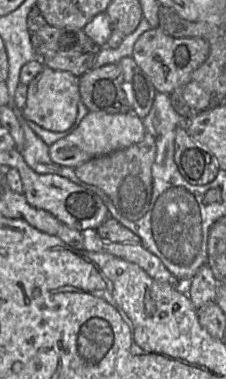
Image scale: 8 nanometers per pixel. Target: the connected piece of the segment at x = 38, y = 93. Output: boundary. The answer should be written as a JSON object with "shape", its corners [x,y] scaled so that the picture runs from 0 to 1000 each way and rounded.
{"shape":[[[190,177],[186,187],[119,227],[119,264],[93,290],[93,303],[115,319],[150,322],[235,348],[279,348],[323,332],[358,264],[350,203],[310,190]]]}

